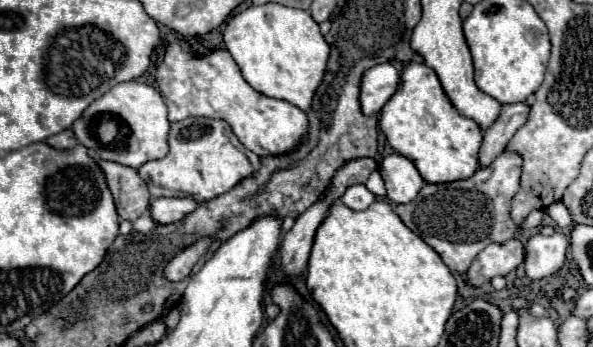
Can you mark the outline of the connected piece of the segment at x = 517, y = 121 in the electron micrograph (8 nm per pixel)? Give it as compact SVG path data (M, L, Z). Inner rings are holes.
M510 103L502 107L500 117L484 131L484 143L480 149L480 165L490 165L512 139L512 135L526 123L530 105L528 103Z

